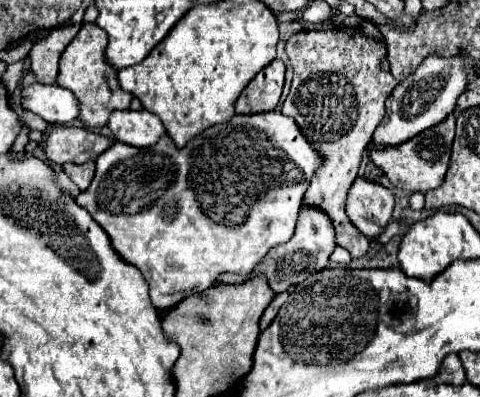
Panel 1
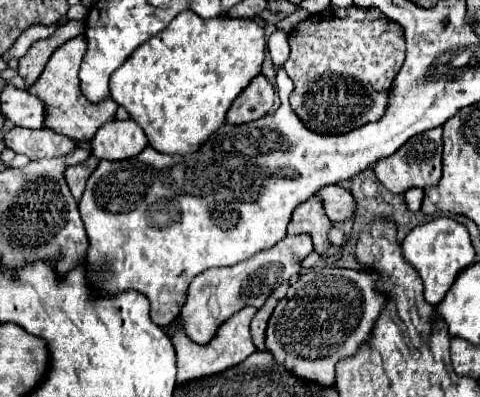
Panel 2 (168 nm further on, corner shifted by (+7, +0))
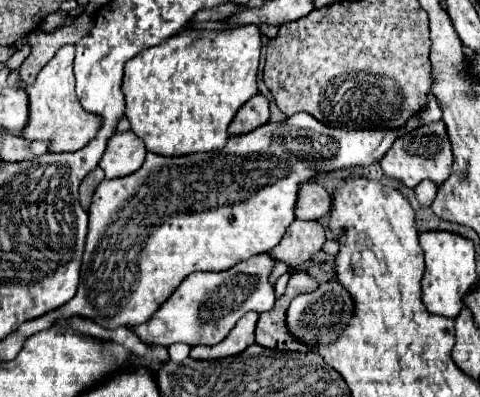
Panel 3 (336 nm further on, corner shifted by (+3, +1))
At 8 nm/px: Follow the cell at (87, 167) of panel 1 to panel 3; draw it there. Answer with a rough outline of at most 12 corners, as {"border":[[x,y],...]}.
{"border":[[96,166],[80,184],[80,204],[88,210],[104,170]]}

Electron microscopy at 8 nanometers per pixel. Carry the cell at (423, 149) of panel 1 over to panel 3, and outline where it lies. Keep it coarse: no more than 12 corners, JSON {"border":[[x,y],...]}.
{"border":[[444,122],[398,138],[380,160],[408,188],[452,168]]}

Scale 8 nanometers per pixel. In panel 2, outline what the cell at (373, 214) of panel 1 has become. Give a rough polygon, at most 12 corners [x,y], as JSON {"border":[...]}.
{"border":[[341,185],[316,191],[330,221],[354,217],[356,201]]}

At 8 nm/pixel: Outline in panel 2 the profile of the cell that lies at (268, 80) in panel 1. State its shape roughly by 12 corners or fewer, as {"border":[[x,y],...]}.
{"border":[[258,75],[228,109],[230,125],[270,111],[274,87]]}

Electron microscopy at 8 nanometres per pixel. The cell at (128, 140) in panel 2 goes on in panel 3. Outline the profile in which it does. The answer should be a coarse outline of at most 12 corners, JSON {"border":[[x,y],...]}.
{"border":[[114,132],[98,166],[120,178],[142,166],[146,146]]}

